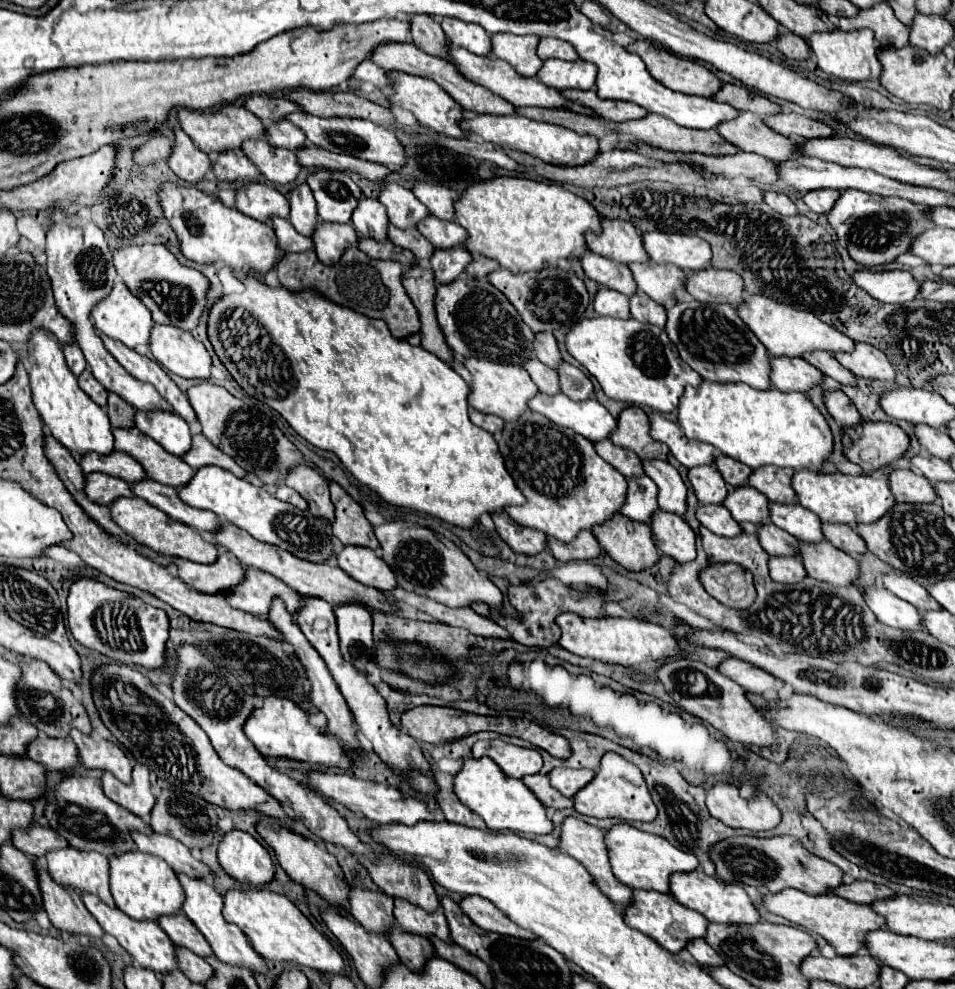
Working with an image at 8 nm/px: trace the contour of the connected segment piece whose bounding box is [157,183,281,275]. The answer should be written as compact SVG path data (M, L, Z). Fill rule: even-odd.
M163 183L157 189L157 197L165 219L177 235L179 249L185 259L195 263L213 263L221 259L235 271L249 267L257 275L267 273L277 263L281 251L277 249L277 237L271 225L247 217L237 209L225 207L217 195L199 191L193 185Z

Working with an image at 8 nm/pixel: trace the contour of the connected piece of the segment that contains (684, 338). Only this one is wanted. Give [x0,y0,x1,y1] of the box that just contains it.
[665,301,769,389]

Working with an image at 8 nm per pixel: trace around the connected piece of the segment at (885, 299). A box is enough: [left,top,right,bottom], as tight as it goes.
[853,271,921,303]

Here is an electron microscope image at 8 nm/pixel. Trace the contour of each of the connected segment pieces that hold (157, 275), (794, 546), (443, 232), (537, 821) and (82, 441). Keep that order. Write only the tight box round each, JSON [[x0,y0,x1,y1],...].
[[113,245,209,331],[757,523,799,557],[417,215,467,247],[453,759,555,835],[27,329,115,457]]

